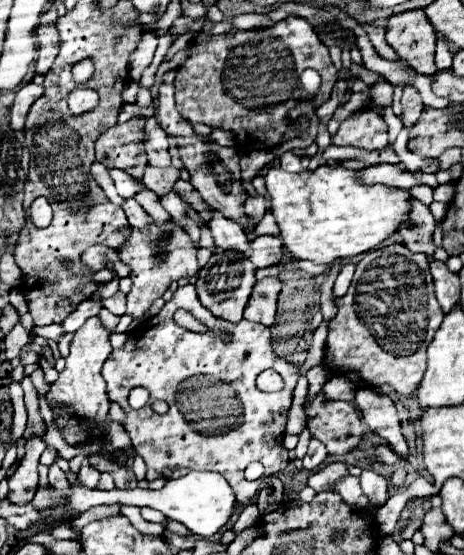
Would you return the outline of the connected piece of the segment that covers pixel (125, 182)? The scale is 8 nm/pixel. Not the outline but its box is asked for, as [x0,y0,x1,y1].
[110,169,142,199]

